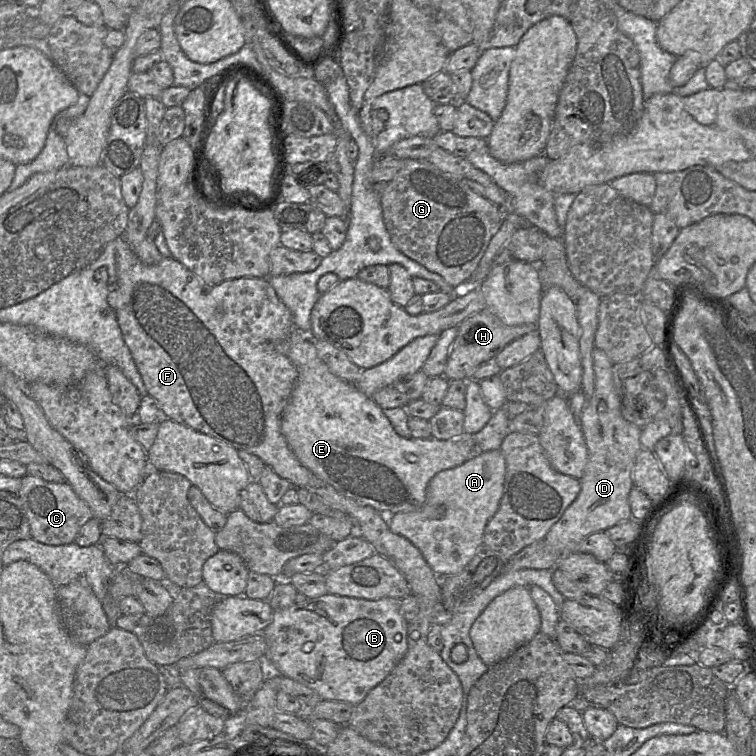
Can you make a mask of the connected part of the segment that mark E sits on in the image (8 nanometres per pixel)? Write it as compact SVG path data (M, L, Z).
M295 329L287 339L277 344L277 350L285 354L298 371L281 421L281 430L289 447L303 466L358 503L388 515L415 511L424 504L427 486L438 472L459 466L479 452L476 451L473 436L463 435L446 440L400 436L373 397L329 370L318 356L309 333Z

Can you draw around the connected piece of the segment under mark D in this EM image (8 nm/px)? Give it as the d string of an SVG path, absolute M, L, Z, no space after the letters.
M598 348L592 352L595 375L594 393L583 408L580 427L587 445L588 461L577 498L550 528L544 540L563 557L576 552L575 547L587 536L632 517L628 495L632 487L632 469L640 444L641 428L621 414L621 392L614 384L613 362Z

